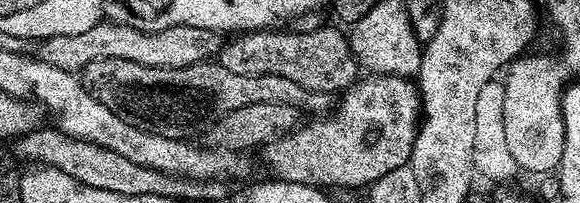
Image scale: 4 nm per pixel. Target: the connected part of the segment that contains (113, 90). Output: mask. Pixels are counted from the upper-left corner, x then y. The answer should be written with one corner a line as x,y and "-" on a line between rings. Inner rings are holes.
94,59
82,71
82,80
86,91
98,99
118,119
126,119
130,127
138,127
142,131
150,131
154,135
166,135
166,139
196,139
218,119
222,119
230,111
238,111
238,107
250,107
250,103
282,103
282,107
294,107
304,115
324,115
333,108
334,97
331,93
310,91
306,87
298,87
298,83
284,78
282,75
234,75
234,71
226,71
215,60
203,61
190,67
142,67
142,63
130,63
130,59

